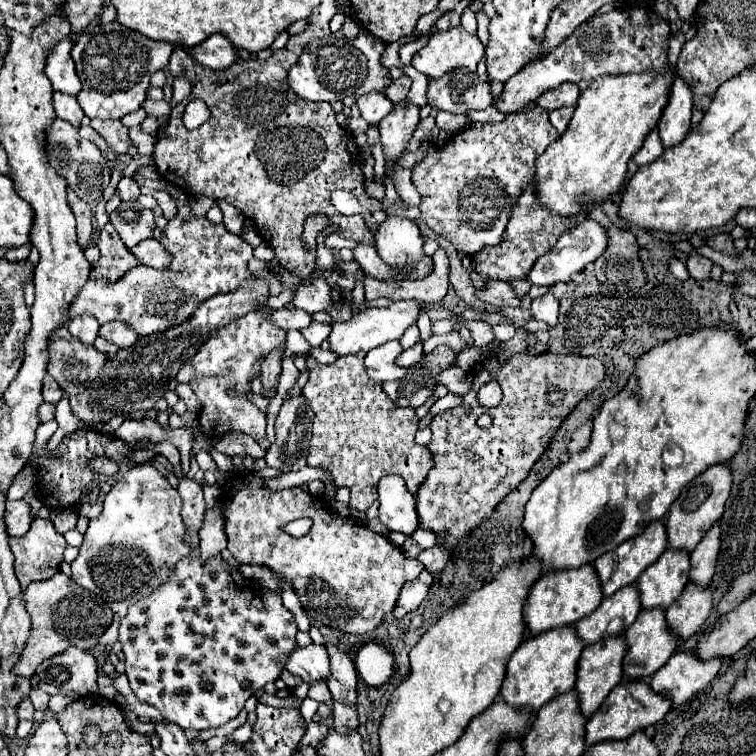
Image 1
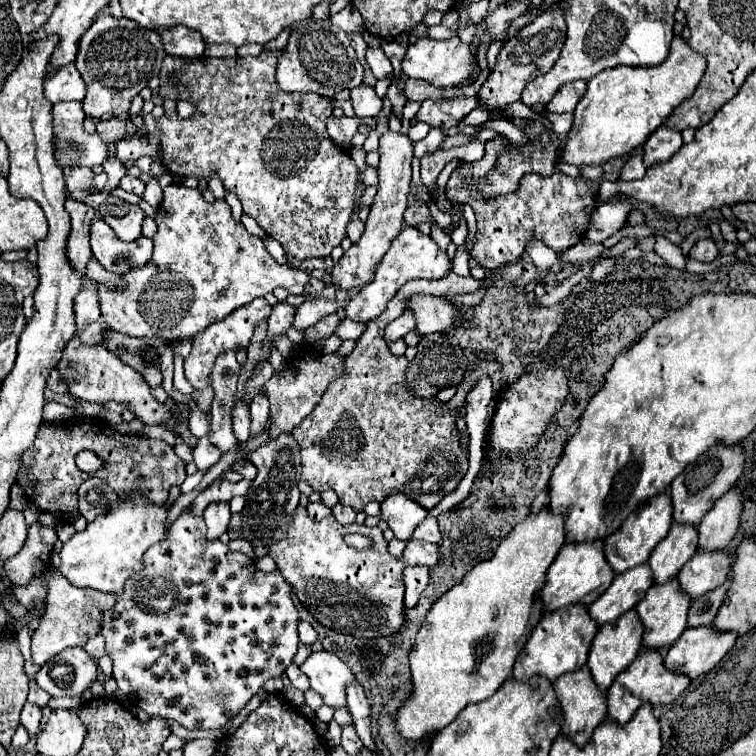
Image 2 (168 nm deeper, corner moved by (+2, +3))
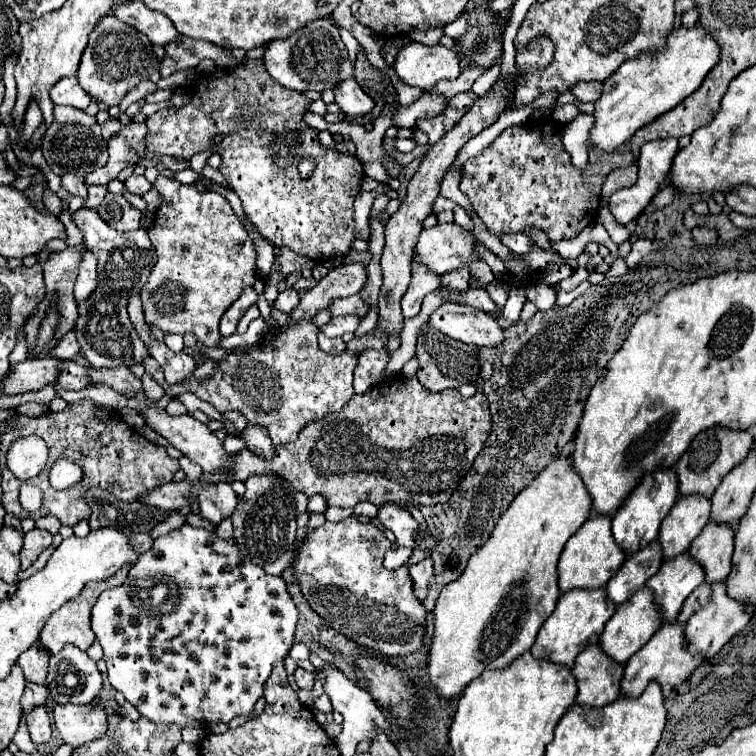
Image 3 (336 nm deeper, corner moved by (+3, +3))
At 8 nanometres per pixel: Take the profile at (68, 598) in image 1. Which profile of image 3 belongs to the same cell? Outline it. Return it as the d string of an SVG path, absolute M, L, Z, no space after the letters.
M124 565L124 569L120 569L120 573L112 575L108 581L88 583L76 599L66 601L56 613L52 613L52 617L48 617L48 621L46 621L46 625L44 625L42 633L40 633L40 643L42 643L50 653L58 653L66 643L72 643L72 645L76 645L78 649L86 651L86 649L92 645L92 641L94 641L94 633L92 633L92 629L90 629L90 611L92 611L92 605L96 603L96 599L100 597L100 593L102 593L104 589L122 585L124 579L126 579L126 575L128 575L128 571L130 571L130 565Z

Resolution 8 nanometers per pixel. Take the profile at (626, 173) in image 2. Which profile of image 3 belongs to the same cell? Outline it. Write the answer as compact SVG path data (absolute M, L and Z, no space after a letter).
M636 165L626 167L626 169L614 169L602 185L602 197L608 199L614 191L624 189L624 187L632 187L636 183L636 179L638 179L638 167Z

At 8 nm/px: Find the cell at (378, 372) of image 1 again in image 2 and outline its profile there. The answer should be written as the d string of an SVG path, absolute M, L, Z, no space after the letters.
M403 313L399 319L391 321L387 327L385 327L385 341L391 343L391 341L397 341L397 339L403 339L405 333L409 333L411 329L415 329L415 319L411 313Z

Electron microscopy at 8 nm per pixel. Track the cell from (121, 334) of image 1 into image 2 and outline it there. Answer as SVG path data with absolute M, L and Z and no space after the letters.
M91 323L85 331L77 331L77 335L81 337L83 343L87 345L101 345L105 341L105 335L107 335L107 329L101 325L101 323Z

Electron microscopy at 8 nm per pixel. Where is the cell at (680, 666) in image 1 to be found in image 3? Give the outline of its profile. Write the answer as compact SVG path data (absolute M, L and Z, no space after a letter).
M710 583L712 587L712 597L710 603L704 605L704 609L698 609L688 625L686 625L686 639L688 639L688 649L692 653L702 653L706 659L714 657L752 617L754 605L744 605L744 601L732 601L726 593L726 583Z

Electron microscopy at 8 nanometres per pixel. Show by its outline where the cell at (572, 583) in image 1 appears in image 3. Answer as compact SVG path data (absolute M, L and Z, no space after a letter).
M592 515L576 533L568 539L560 563L558 563L558 585L562 591L570 589L598 589L606 587L606 583L616 575L616 571L622 567L626 553L616 545L612 537L612 517L596 517Z

